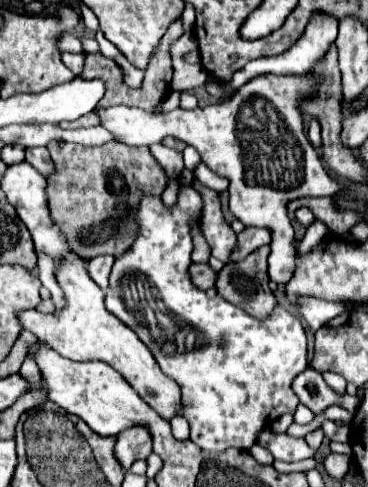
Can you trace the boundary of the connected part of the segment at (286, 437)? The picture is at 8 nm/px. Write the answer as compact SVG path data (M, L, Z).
M262 428L258 432L256 444L268 448L276 460L284 460L284 462L296 462L296 460L314 456L314 450L308 448L304 438L294 438L286 432L278 434L278 432L272 432L270 428Z

